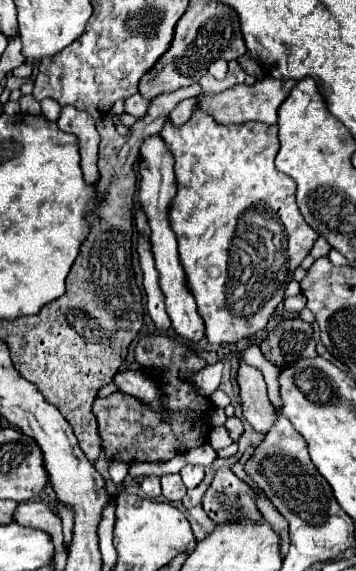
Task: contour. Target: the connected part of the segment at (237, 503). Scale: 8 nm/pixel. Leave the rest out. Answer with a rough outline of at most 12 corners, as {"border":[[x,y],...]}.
{"border":[[227,466],[203,496],[215,524],[261,518],[255,492]]}

